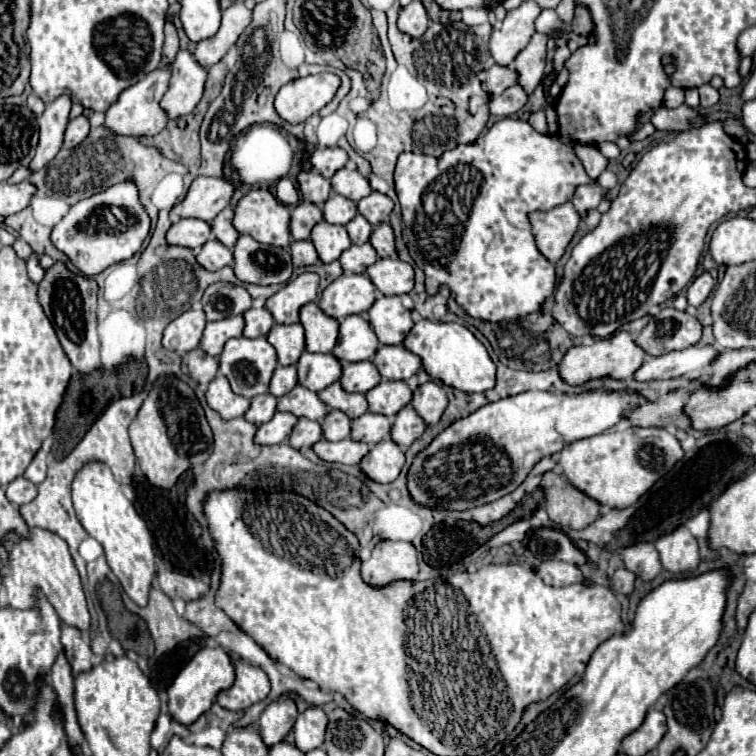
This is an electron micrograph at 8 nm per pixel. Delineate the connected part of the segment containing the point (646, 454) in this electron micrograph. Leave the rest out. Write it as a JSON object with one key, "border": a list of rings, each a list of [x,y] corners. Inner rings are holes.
{"border":[[[633,426],[619,432],[605,432],[575,440],[561,450],[559,470],[581,492],[603,506],[627,508],[663,478],[683,456],[679,440],[665,428]]]}

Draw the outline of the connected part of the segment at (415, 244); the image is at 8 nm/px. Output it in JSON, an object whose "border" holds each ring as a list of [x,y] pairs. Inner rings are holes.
{"border":[[[517,118],[499,120],[473,144],[459,144],[439,158],[403,152],[395,168],[397,198],[403,210],[403,240],[411,258],[427,276],[427,292],[435,294],[441,284],[447,284],[469,316],[489,322],[515,320],[539,310],[555,290],[555,266],[537,250],[527,214],[559,206],[573,198],[579,184],[591,182],[571,146],[561,144],[555,136],[535,132],[531,124]],[[481,158],[491,158],[493,164],[481,164]]]}

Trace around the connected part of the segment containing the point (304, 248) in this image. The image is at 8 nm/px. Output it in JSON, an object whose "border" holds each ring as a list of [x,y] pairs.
{"border":[[[309,240],[293,242],[291,244],[291,254],[293,254],[293,266],[295,268],[299,268],[299,266],[311,266],[311,264],[315,264],[319,260],[317,250],[315,250],[315,246]]]}

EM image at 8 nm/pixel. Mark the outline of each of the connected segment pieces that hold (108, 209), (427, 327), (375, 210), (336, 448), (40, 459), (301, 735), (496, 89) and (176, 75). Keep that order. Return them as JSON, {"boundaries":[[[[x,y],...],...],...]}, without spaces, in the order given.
{"boundaries":[[[[125,180],[71,206],[67,216],[53,228],[51,240],[85,276],[97,276],[105,268],[129,260],[135,252],[139,252],[149,228],[151,218],[139,202],[135,182]]],[[[419,320],[405,338],[405,348],[421,356],[425,372],[447,386],[453,386],[463,392],[485,392],[491,390],[497,382],[497,366],[491,360],[487,348],[473,336],[469,328],[457,322],[433,322]]],[[[371,192],[369,196],[357,202],[357,208],[361,216],[365,216],[373,226],[377,226],[389,220],[389,214],[393,210],[393,200],[381,192]]],[[[351,438],[329,442],[321,440],[313,446],[315,454],[325,462],[339,462],[339,464],[359,464],[365,454],[369,454],[371,446],[365,442],[355,442]]],[[[39,450],[23,476],[35,484],[41,484],[45,480],[45,474],[47,474],[47,456],[43,450]]],[[[319,706],[307,708],[305,712],[299,714],[299,718],[293,726],[295,746],[303,752],[323,746],[325,728],[327,728],[327,714]]],[[[495,64],[493,68],[487,70],[487,90],[491,94],[501,94],[503,90],[515,84],[517,84],[517,72],[511,66]]],[[[179,50],[173,62],[173,74],[169,90],[165,92],[161,106],[169,118],[191,114],[203,96],[207,70],[193,58],[189,50]]]]}

